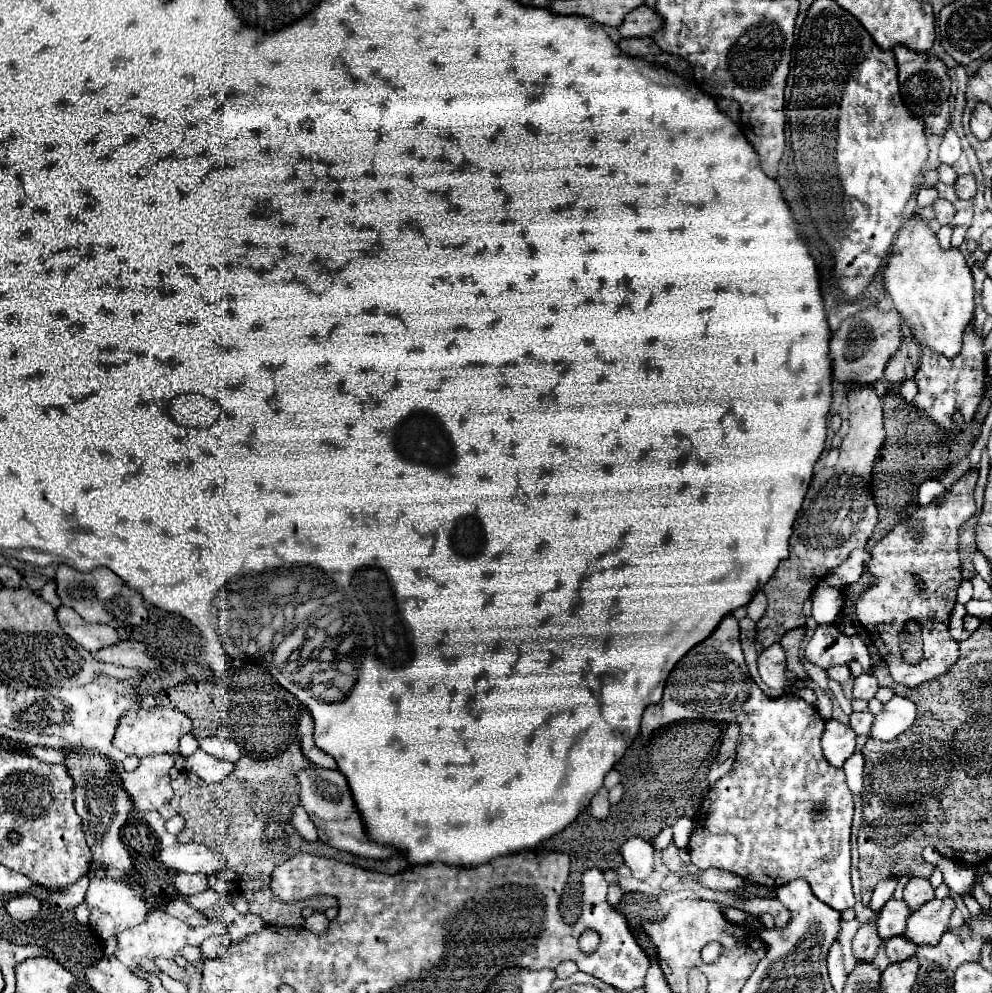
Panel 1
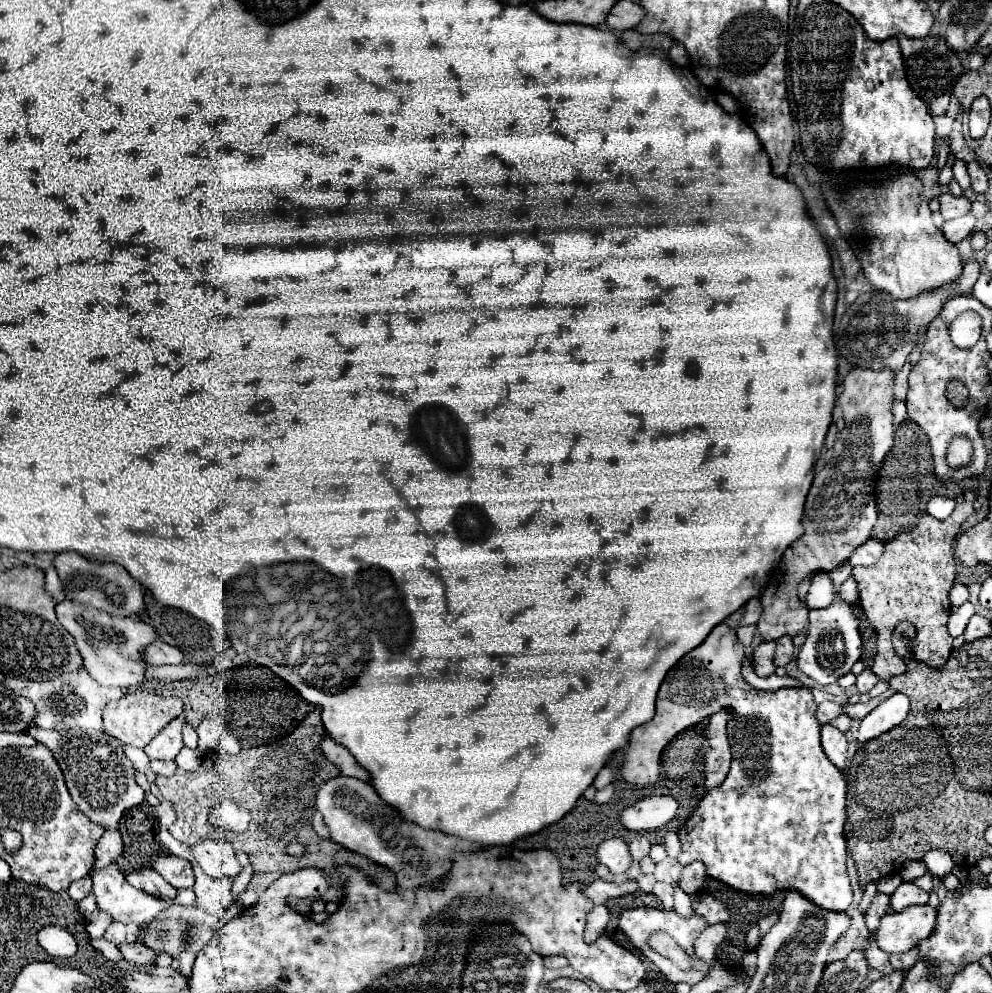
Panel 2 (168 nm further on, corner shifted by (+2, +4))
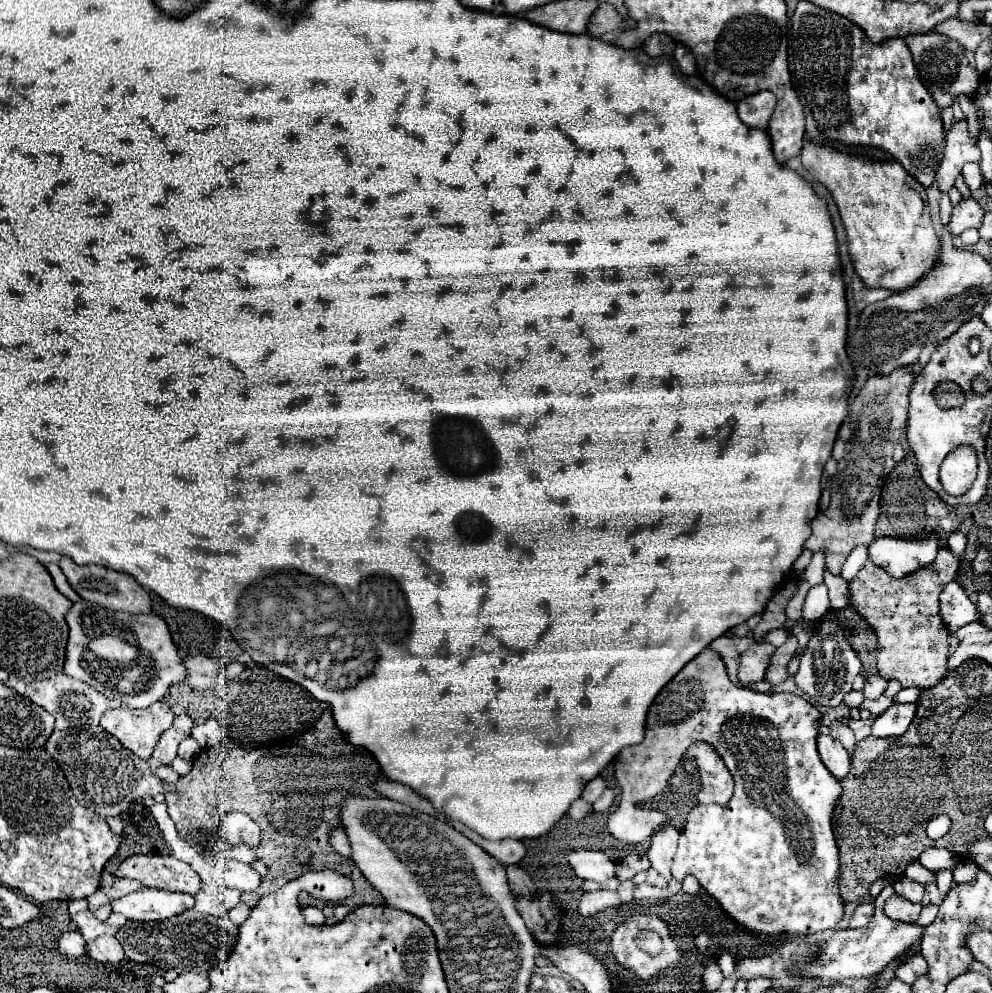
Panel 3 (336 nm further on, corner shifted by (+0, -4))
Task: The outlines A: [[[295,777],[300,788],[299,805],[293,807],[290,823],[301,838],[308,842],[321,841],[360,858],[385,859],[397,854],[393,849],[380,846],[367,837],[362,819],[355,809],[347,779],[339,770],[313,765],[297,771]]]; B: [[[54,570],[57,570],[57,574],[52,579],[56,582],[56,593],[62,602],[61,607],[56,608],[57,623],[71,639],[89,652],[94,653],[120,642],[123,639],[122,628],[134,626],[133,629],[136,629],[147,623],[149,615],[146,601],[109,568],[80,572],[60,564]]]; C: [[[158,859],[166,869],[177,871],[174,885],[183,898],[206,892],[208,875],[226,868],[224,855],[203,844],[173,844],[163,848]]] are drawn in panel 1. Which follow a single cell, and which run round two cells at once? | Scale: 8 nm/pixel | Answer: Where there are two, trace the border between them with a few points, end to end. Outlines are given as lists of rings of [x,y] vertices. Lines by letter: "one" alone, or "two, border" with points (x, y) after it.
A: two, border (300, 804), (315, 826), (318, 840)
B: two, border (61, 605), (68, 605), (87, 621), (111, 625), (120, 632)
C: two, border (178, 873), (202, 872), (207, 875)

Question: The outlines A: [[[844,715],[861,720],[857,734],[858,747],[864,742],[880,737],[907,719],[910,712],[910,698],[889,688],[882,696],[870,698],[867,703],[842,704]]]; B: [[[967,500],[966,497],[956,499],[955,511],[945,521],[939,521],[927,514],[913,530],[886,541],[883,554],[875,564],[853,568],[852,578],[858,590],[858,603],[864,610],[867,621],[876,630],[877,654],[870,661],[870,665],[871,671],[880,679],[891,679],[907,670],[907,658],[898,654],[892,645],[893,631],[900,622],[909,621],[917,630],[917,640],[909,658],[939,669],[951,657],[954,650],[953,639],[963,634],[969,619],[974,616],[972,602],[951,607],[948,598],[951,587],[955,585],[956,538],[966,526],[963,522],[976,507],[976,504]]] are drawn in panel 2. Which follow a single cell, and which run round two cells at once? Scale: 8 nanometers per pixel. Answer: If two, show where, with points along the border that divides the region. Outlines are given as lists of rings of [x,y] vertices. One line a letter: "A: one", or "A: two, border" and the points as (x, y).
A: two, border (896, 693), (876, 705), (860, 719)
B: two, border (952, 607), (947, 619), (947, 630), (953, 638)

